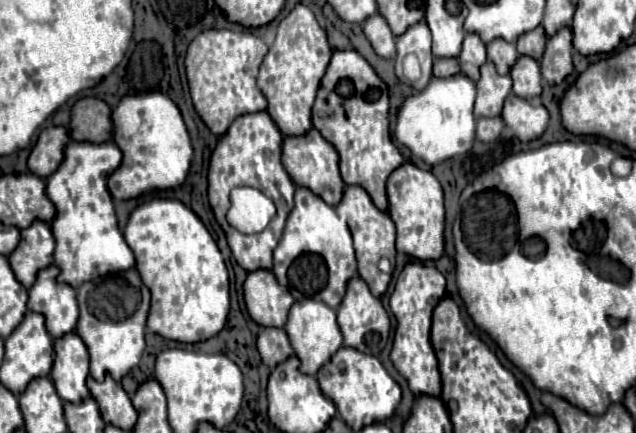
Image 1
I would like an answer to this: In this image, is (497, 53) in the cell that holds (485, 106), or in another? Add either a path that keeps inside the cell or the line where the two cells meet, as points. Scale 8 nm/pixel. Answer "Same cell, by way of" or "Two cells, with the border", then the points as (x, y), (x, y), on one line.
Two cells, with the border (487, 60), (490, 60), (492, 63), (494, 63), (499, 74), (509, 75)

